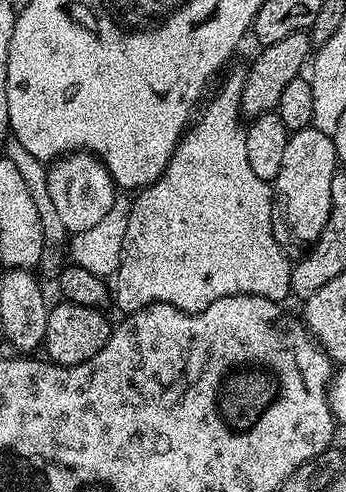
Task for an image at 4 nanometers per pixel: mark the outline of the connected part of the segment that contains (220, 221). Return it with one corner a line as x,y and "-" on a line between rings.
228,69
229,77
225,80
225,85
213,96
213,101
209,105
204,105
205,113
201,117
196,117
195,123
182,136
177,144
177,149
173,152
171,162
167,170
155,183
148,188
138,191
132,201
127,218
127,234
123,234
123,254
119,258
119,266
115,273
117,289
111,292
112,299
117,299
117,308
121,314
137,312
141,308
146,308
148,304
170,304
179,309
180,312
202,312
211,306
211,302
219,302
219,298
228,296
262,296
274,302
284,301
284,296
290,295
289,273
291,271
291,260
288,260
286,249
278,244
273,237
273,190
270,181
258,178
255,170
251,170
251,161
247,159
247,146
245,145
245,128
237,119
242,119
241,111
241,91
245,81
246,69

